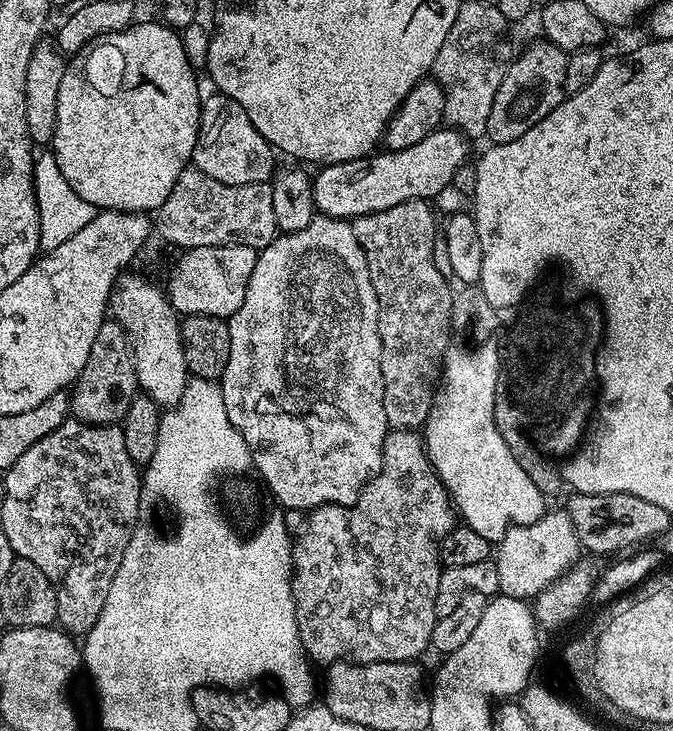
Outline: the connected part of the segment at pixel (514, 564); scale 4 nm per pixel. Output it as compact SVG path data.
M560 510L553 516L545 514L538 518L538 522L513 524L494 548L500 592L510 598L531 601L542 590L546 590L546 586L553 584L561 574L568 571L581 552L580 539L567 511Z

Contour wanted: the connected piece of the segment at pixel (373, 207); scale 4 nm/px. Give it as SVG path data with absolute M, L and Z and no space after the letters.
M444 126L422 138L422 142L406 146L406 150L380 150L362 160L325 164L317 171L320 173L315 173L312 182L316 211L321 216L351 222L357 216L390 210L390 206L402 202L431 201L432 196L451 185L456 171L469 159L467 143L464 133Z

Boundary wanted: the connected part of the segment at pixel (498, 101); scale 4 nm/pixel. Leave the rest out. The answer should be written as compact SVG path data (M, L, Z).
M537 40L537 44L530 45L521 56L519 53L509 64L502 86L498 86L498 94L494 94L494 106L490 110L486 133L492 144L505 144L522 138L526 130L542 122L542 118L546 118L550 110L554 110L564 101L569 53L563 52L548 40Z

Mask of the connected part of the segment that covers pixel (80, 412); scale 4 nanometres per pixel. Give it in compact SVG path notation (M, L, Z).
M105 319L104 325L94 337L94 346L82 374L78 374L75 384L70 389L70 412L75 419L84 424L115 424L123 421L130 402L138 395L136 371L132 361L132 350L128 346L128 336L124 327L115 320Z

